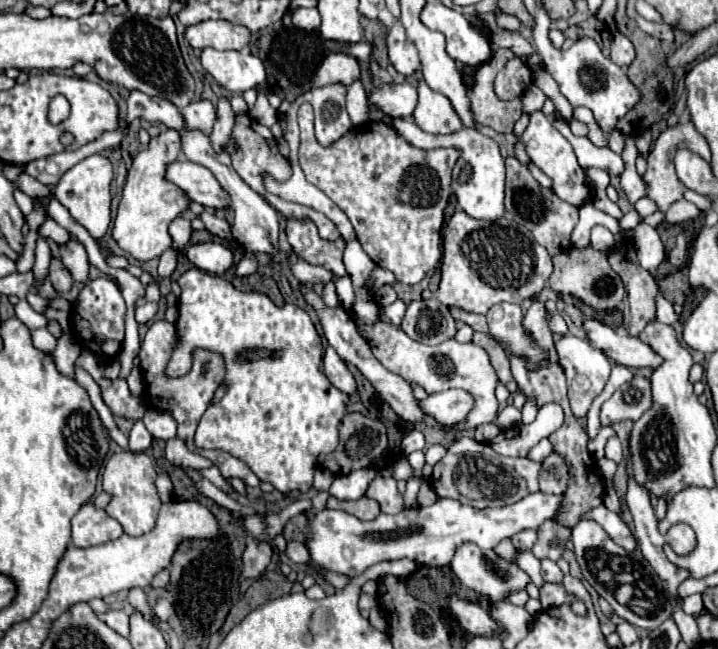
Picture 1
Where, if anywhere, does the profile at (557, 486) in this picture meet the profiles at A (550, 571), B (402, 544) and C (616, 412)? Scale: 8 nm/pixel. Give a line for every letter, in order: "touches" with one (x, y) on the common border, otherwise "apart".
A: apart
B: touches (549, 493)
C: apart

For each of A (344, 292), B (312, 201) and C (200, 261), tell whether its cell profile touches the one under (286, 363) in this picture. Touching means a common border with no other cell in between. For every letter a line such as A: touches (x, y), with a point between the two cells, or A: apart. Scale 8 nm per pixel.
A: apart
B: apart
C: touches (208, 272)

